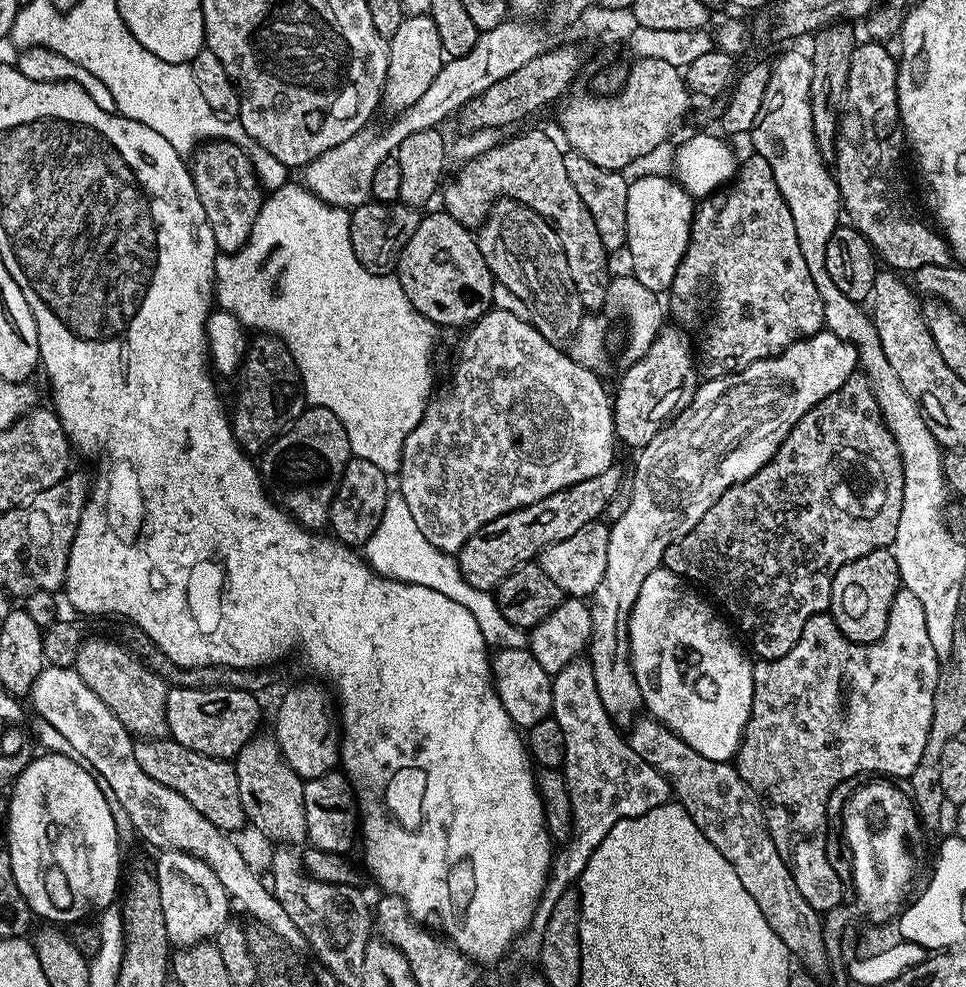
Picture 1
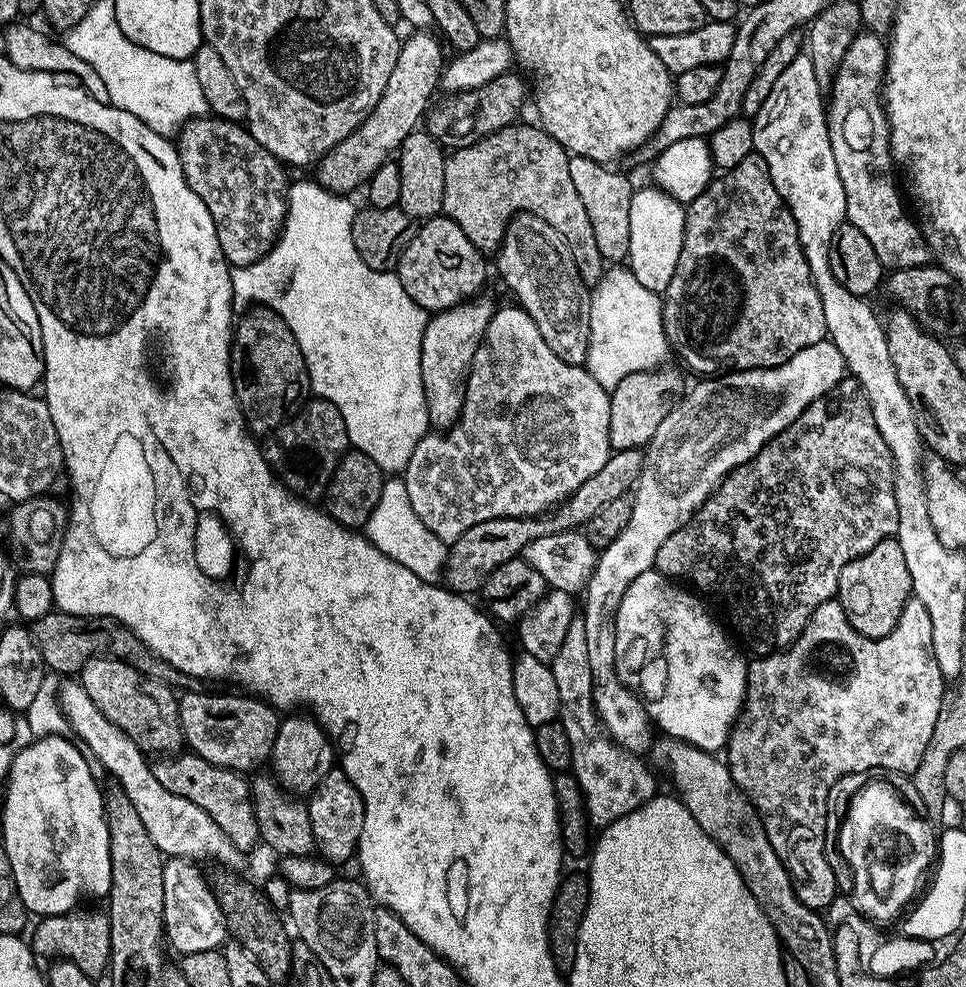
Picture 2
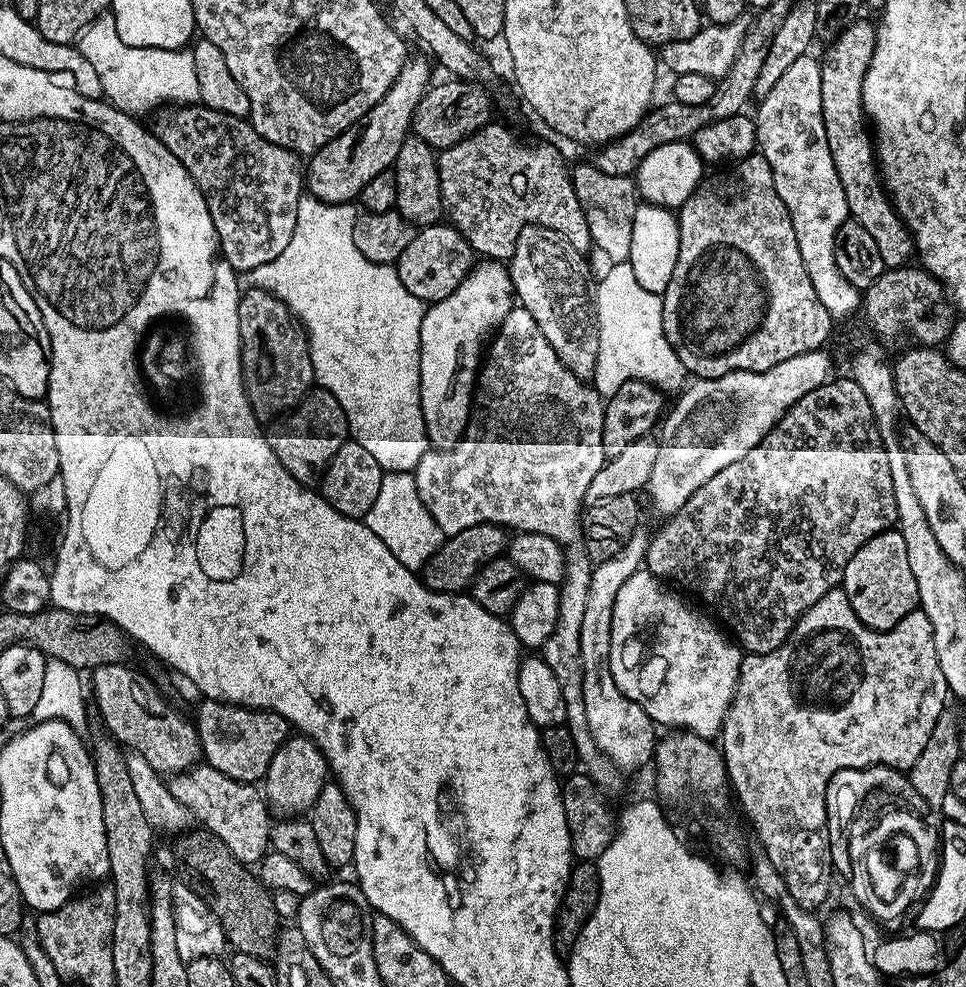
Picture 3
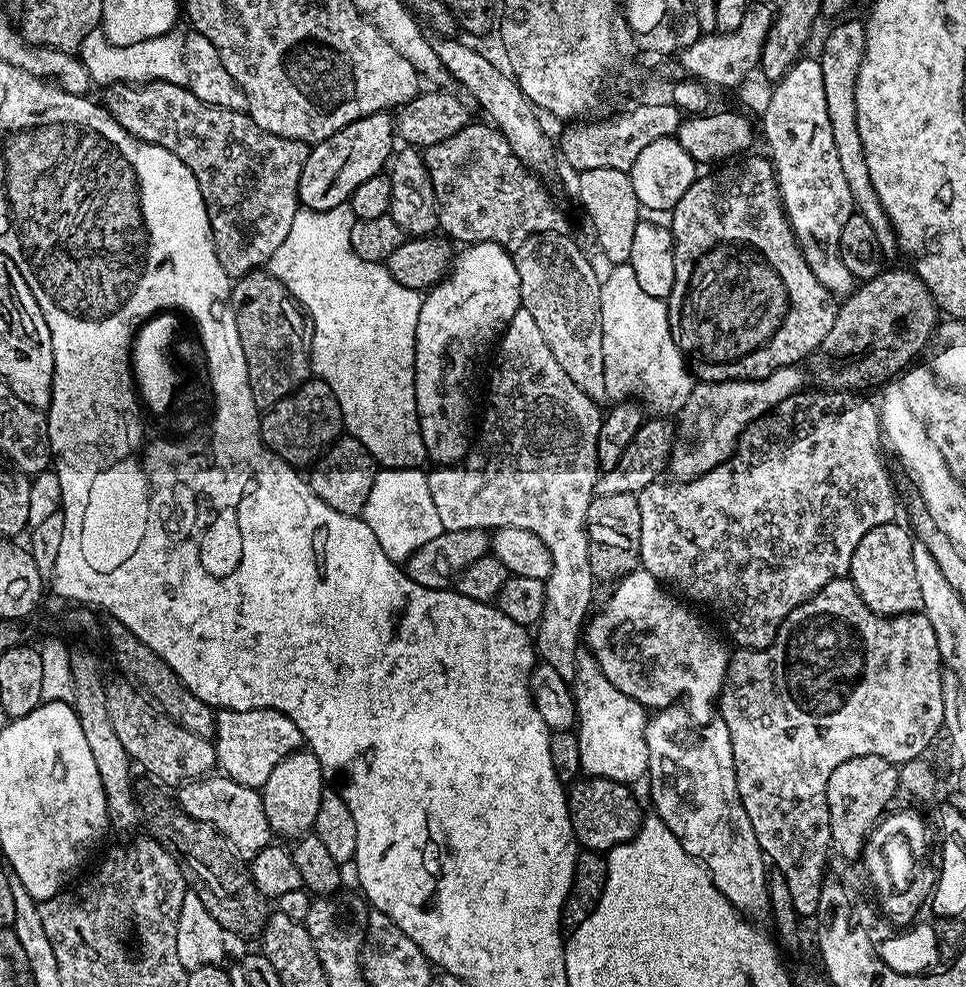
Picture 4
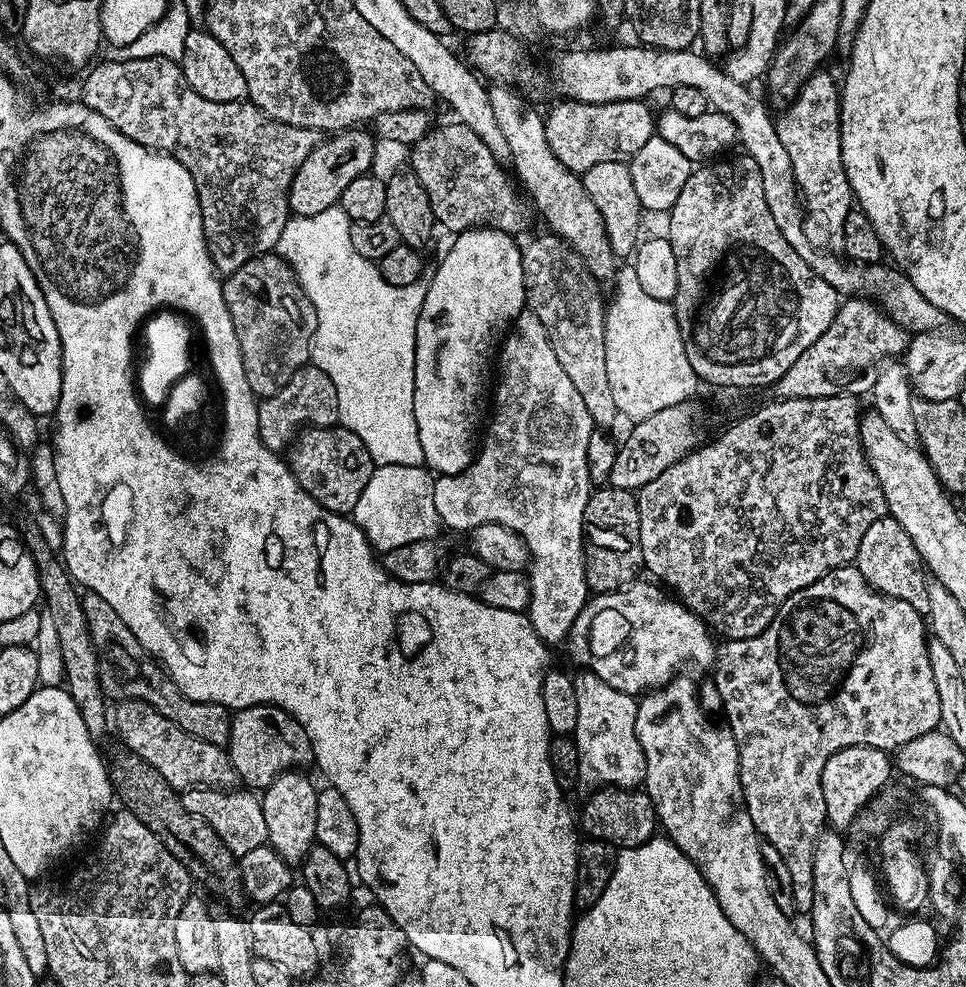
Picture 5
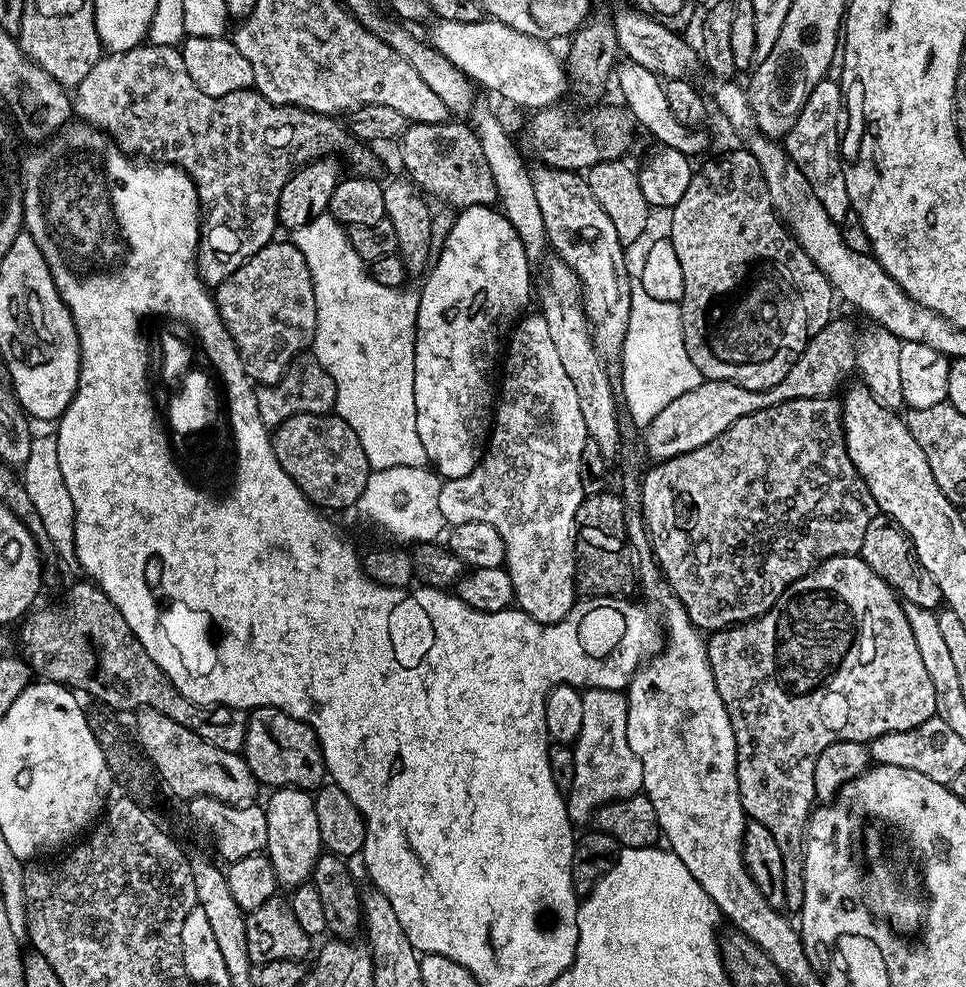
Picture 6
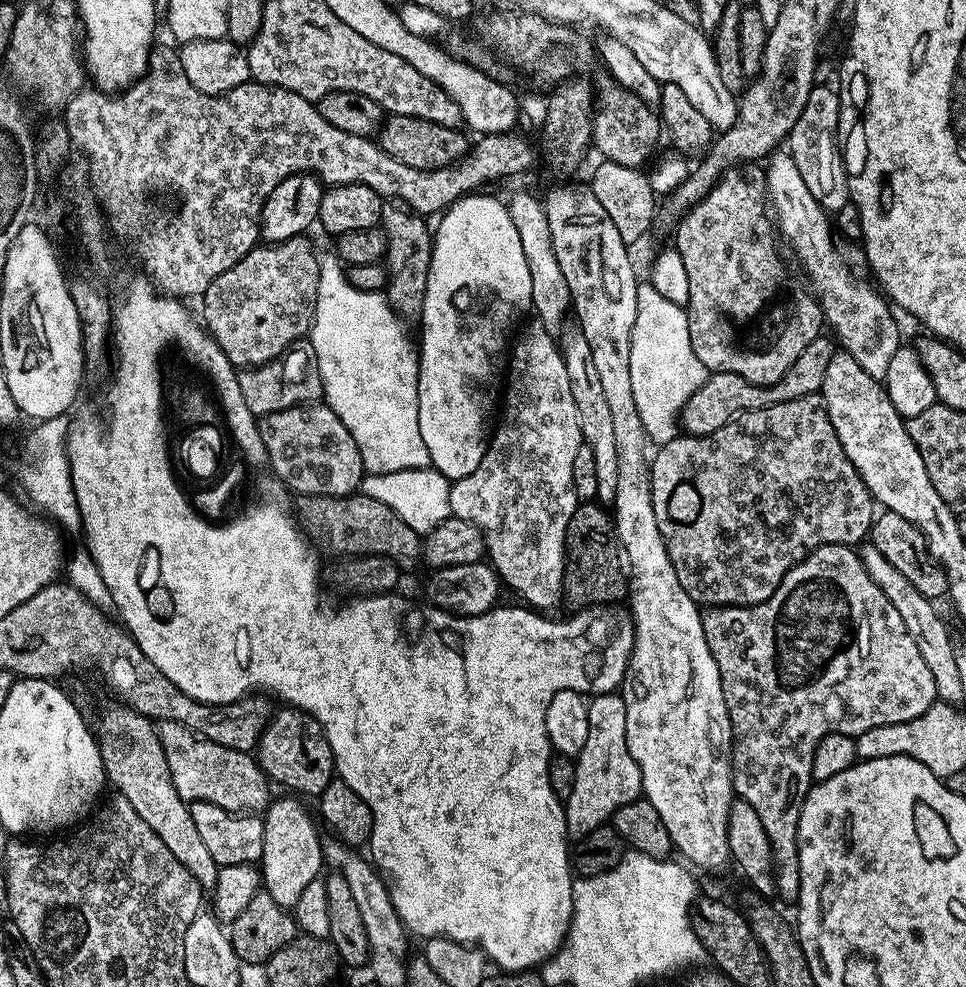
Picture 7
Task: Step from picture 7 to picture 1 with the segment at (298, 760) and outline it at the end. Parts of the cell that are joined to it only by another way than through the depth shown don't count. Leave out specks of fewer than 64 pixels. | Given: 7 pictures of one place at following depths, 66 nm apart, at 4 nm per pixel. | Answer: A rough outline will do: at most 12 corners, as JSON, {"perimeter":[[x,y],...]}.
{"perimeter":[[169,687],[168,736],[232,760],[257,735],[255,695]]}

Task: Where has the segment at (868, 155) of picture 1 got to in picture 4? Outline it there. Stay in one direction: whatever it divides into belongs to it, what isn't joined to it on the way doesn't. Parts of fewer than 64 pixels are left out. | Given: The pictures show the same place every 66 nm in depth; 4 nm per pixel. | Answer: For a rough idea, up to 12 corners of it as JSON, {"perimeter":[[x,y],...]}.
{"perimeter":[[844,18],[818,59],[834,150],[855,211],[885,258],[896,233],[872,193],[856,137],[865,21]]}

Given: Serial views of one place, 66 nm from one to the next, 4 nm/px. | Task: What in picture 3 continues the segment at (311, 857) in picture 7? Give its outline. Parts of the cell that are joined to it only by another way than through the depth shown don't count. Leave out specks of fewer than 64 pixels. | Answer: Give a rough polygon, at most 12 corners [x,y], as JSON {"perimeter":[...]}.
{"perimeter":[[292,734],[262,781],[277,817],[311,813],[330,773],[324,751]]}

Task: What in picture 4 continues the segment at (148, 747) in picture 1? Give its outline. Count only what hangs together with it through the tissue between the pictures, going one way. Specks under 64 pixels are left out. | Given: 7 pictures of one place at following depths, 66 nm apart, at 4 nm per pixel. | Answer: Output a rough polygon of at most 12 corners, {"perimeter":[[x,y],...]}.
{"perimeter":[[223,774],[179,785],[180,809],[241,858],[274,833],[257,789]]}

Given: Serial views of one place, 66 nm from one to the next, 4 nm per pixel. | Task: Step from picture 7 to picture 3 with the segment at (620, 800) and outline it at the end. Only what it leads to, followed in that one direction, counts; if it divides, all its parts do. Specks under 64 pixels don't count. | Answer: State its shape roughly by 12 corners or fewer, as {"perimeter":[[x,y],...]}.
{"perimeter":[[637,530],[592,569],[582,614],[582,702],[605,760],[653,763],[657,725],[610,674],[612,611],[641,571]]}

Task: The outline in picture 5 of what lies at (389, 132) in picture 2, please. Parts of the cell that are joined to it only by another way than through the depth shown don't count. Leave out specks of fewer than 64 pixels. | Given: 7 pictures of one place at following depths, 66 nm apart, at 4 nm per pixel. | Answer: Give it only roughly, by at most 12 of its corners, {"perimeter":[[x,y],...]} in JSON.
{"perimeter":[[363,127],[321,139],[288,192],[297,216],[339,205],[373,171],[378,140]]}

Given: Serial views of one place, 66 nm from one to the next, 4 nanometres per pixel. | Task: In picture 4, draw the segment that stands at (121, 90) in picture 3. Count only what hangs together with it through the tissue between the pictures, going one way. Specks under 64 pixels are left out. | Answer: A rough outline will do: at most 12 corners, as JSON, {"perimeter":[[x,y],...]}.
{"perimeter":[[185,33],[111,44],[84,41],[89,77],[103,86],[187,85]]}

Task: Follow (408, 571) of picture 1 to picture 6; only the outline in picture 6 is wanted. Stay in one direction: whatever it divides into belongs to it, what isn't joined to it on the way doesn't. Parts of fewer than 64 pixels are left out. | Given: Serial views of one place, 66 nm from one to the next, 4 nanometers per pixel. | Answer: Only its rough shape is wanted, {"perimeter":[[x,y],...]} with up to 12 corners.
{"perimeter":[[428,466],[369,471],[358,511],[409,542],[446,528]]}

